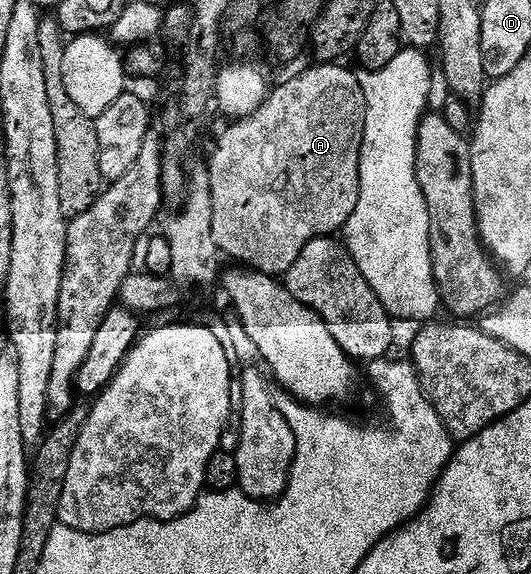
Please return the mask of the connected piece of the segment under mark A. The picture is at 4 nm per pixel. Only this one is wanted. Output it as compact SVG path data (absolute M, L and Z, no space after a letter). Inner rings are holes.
M320 62L317 68L308 68L301 76L288 80L269 91L268 96L262 101L249 116L241 116L220 136L212 157L206 161L208 177L210 178L210 194L214 208L214 242L220 248L225 257L233 256L241 265L249 269L265 272L268 276L283 277L285 272L294 266L298 254L309 242L317 236L331 237L343 229L344 224L354 214L354 206L358 206L360 197L360 155L362 154L362 142L364 141L364 127L366 126L366 98L362 94L359 75L348 68L340 68L336 62Z

